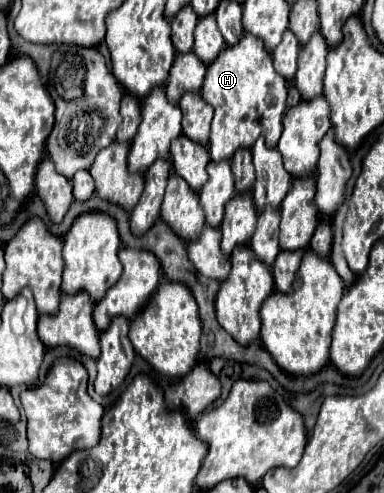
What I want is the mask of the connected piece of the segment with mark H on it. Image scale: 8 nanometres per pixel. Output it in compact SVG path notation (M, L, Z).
M245 32L235 46L223 48L207 66L201 96L215 108L209 142L211 160L219 162L231 158L237 148L251 148L259 136L265 138L267 146L277 146L283 130L281 120L287 108L287 84L285 78L275 72L271 54L265 50L263 42L259 42L253 34Z

